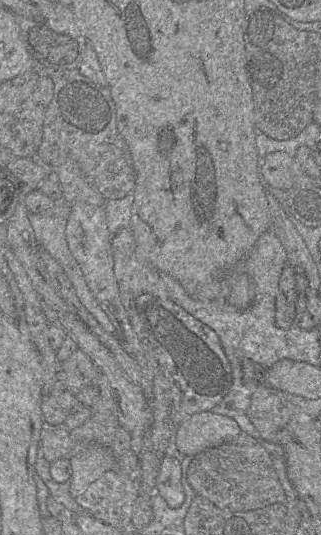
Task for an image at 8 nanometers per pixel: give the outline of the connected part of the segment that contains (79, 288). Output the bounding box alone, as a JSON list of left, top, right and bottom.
[29,201,116,333]

